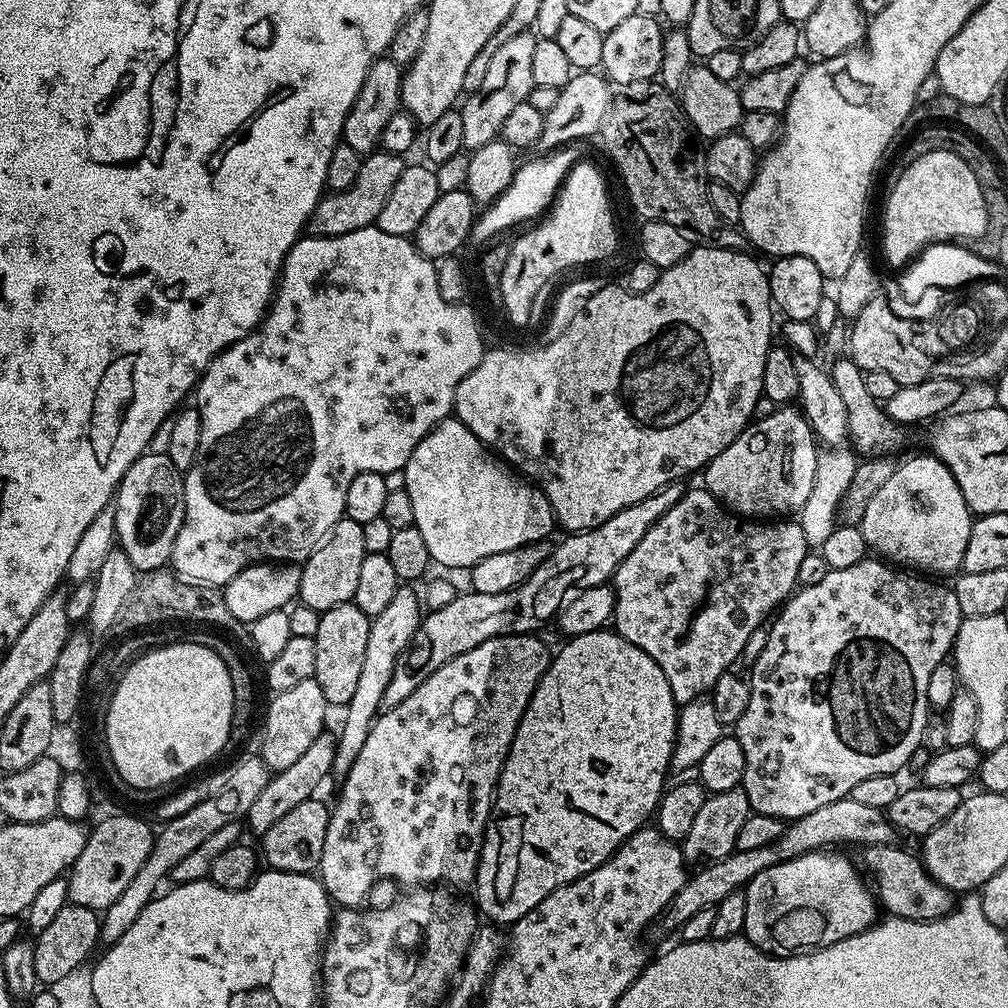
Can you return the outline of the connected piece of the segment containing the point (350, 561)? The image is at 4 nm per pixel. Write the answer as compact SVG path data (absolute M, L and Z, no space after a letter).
M341 518L332 527L331 534L303 561L300 568L299 603L321 613L339 604L354 601L354 590L358 590L358 570L365 554L362 524Z

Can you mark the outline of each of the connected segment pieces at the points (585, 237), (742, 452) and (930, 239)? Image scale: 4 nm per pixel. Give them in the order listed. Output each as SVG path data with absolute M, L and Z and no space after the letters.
M576 164L562 184L563 180L550 211L532 226L537 228L511 241L509 257L502 270L499 303L504 304L504 312L512 324L524 324L531 318L532 307L548 280L575 264L604 260L616 248L616 224L612 221L612 204L608 201L603 174L592 164Z
M792 406L777 407L764 419L755 419L704 469L703 485L717 501L729 511L745 518L782 518L804 510L816 490L818 441L812 428L799 409Z
M931 152L905 169L897 184L890 188L884 204L884 256L890 263L907 265L931 244L972 242L986 230L985 189L980 188L980 180L968 164L971 163L965 157L955 156L953 152Z

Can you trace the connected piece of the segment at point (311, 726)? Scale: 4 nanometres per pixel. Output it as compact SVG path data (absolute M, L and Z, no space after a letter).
M315 678L301 682L291 690L275 693L271 699L258 754L268 769L278 773L292 765L310 747L310 742L314 742L314 738L325 731L324 719L328 716L330 705L322 694L322 686L318 686Z

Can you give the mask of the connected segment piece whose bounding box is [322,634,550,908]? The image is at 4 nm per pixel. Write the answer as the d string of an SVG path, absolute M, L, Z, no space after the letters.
M539 635L526 636L495 636L490 642L482 642L482 646L474 646L466 654L458 654L446 666L434 670L406 702L402 702L396 708L381 711L380 715L372 722L372 729L362 746L362 754L358 754L354 777L356 776L356 796L348 792L344 796L344 805L340 813L334 816L334 848L336 844L336 868L325 867L323 869L322 883L328 892L329 900L335 902L340 908L359 908L364 900L371 894L382 880L391 880L397 885L404 886L436 886L443 882L448 884L471 885L476 878L476 867L480 861L480 851L484 841L484 831L488 821L492 819L492 802L496 799L496 783L500 781L500 771L504 765L504 759L508 757L508 751L512 745L514 734L520 725L522 714L542 678L542 674L548 669L550 651L539 640Z

